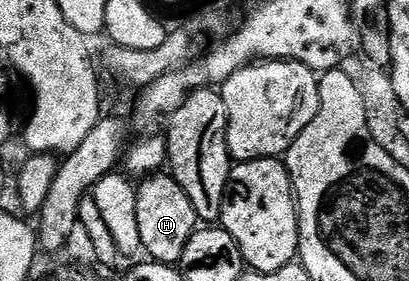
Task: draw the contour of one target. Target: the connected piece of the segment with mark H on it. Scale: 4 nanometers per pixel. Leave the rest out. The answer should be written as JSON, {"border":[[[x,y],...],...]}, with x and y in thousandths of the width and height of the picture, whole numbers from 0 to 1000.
{"border":[[[374,619],[350,630],[330,658],[335,705],[337,815],[345,836],[345,886],[364,897],[384,940],[438,943],[445,890],[469,829],[484,808],[479,751],[465,733],[455,676],[416,619]]]}

